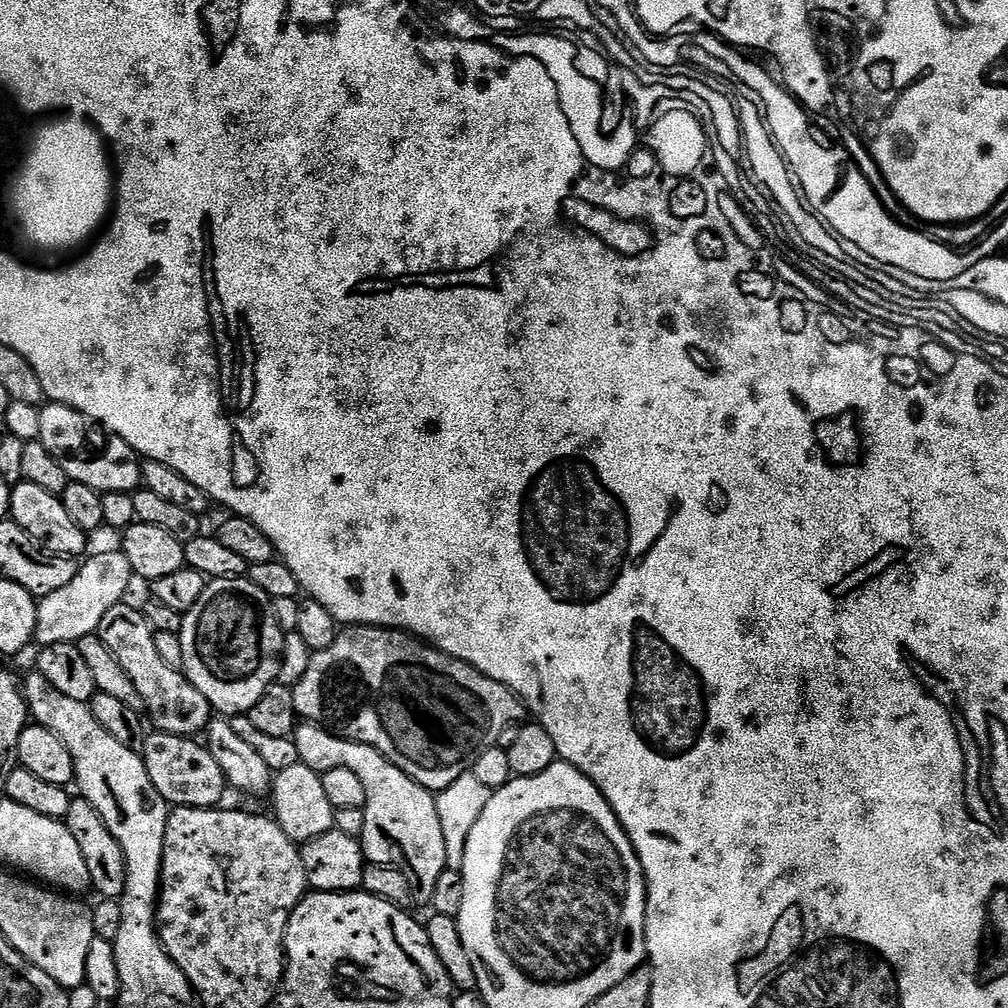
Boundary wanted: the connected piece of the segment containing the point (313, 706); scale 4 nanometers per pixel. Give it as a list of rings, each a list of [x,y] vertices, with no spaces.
[[[345,627],[337,635],[334,646],[309,655],[306,674],[294,685],[292,694],[296,715],[301,721],[316,724],[344,740],[369,744],[433,794],[471,772],[474,762],[486,750],[501,743],[500,735],[508,727],[519,725],[526,716],[523,700],[502,686],[502,682],[494,682],[494,678],[479,672],[473,664],[448,656],[395,628]]]

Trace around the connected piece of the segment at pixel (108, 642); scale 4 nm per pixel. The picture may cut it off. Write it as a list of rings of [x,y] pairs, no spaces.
[[[128,602],[115,604],[106,613],[106,618],[102,618],[98,635],[100,641],[112,651],[114,658],[122,662],[122,670],[126,670],[130,682],[134,682],[144,703],[147,719],[155,731],[169,736],[196,738],[207,729],[209,720],[213,719],[214,709],[184,677],[181,669],[171,668],[166,666],[166,662],[162,662],[162,657],[158,655],[158,646],[154,646],[156,632],[138,609],[131,608]]]

